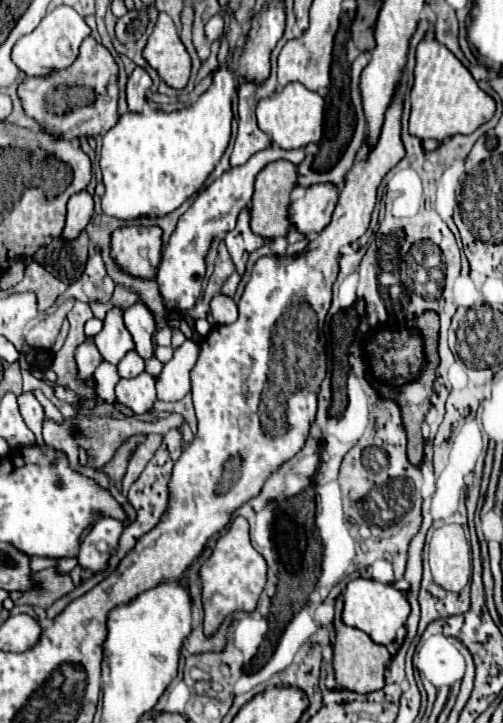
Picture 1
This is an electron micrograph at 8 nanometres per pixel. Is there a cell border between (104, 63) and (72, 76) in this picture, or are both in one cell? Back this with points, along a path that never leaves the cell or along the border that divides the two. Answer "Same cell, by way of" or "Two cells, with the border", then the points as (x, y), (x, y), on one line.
Same cell, by way of (89, 74)

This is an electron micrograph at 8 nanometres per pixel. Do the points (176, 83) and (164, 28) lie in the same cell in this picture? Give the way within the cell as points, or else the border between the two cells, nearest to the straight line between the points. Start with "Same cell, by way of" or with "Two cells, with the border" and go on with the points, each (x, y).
Same cell, by way of (174, 55)

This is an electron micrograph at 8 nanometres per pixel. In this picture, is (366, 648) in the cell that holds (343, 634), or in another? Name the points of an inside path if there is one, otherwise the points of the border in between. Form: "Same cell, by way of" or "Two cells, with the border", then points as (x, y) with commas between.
Same cell, by way of (355, 642)

